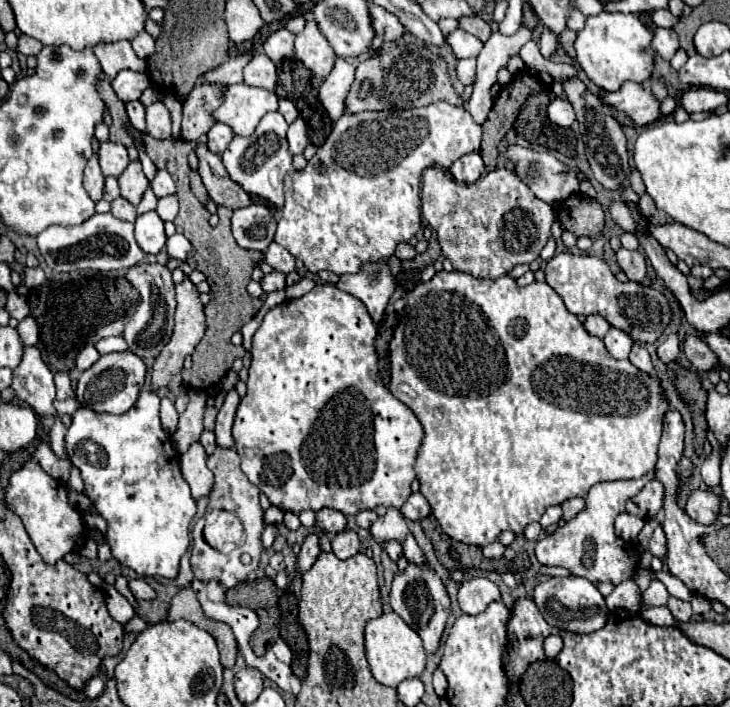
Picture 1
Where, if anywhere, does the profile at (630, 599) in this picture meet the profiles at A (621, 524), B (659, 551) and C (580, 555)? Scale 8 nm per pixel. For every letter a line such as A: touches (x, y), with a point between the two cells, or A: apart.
A: apart
B: apart
C: touches (623, 580)

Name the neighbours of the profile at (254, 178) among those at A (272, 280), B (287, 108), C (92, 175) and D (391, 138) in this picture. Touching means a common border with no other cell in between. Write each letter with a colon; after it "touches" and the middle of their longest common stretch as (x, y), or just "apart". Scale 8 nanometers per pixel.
A: apart
B: touches (283, 117)
C: apart
D: touches (283, 189)

